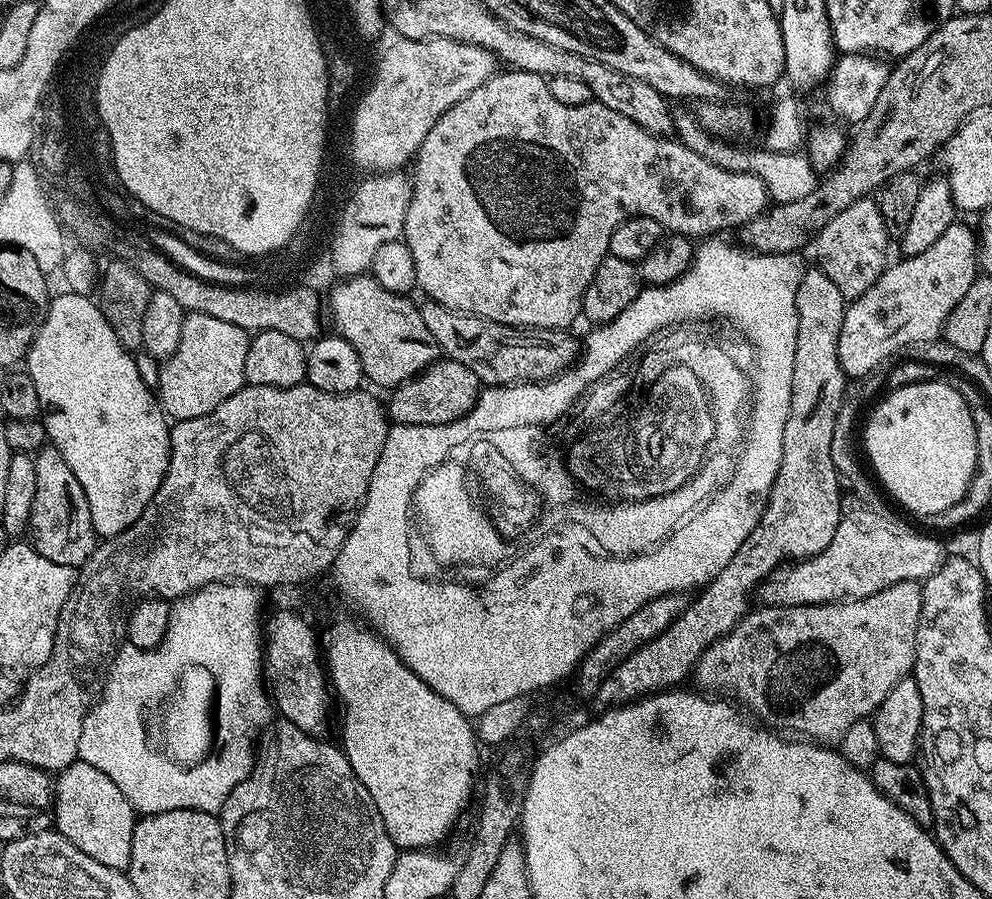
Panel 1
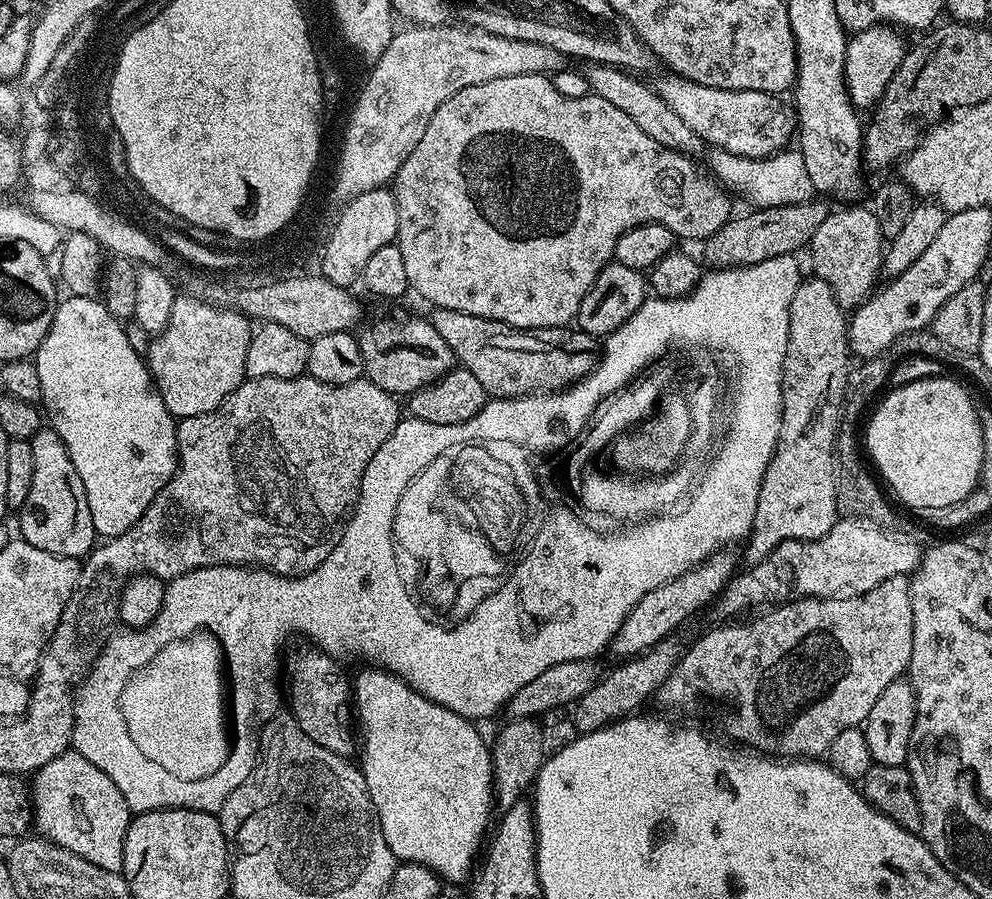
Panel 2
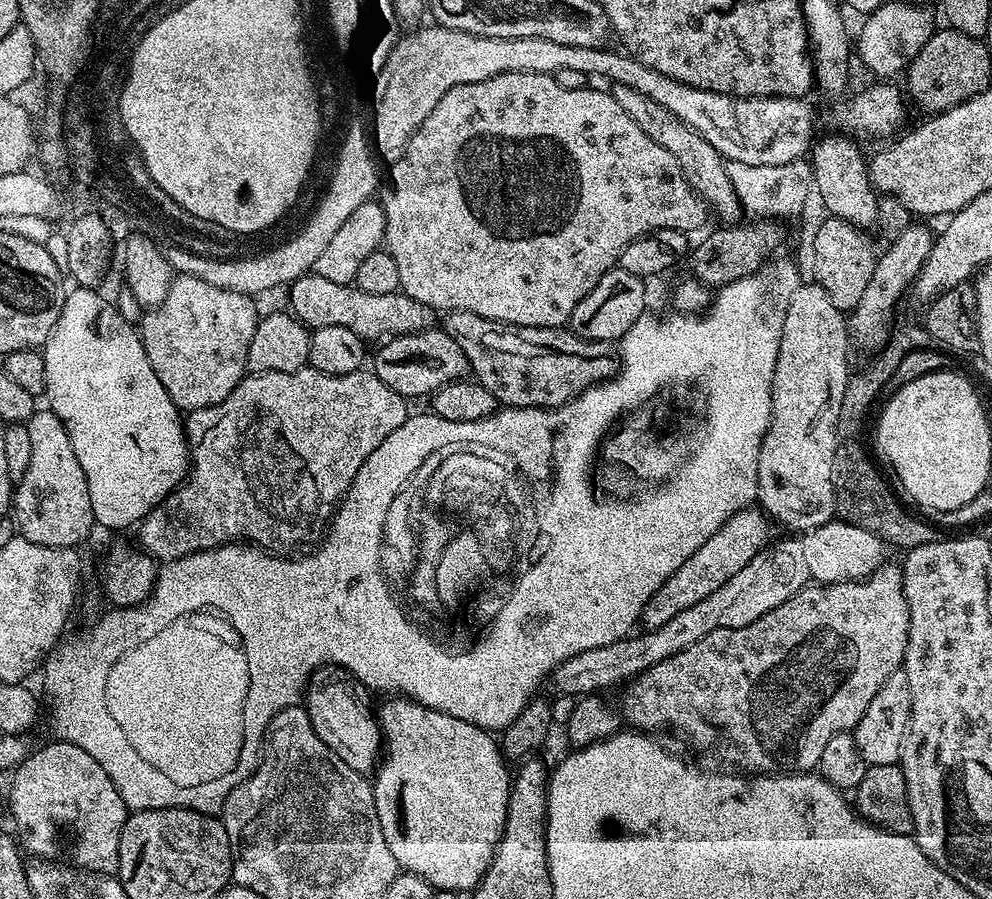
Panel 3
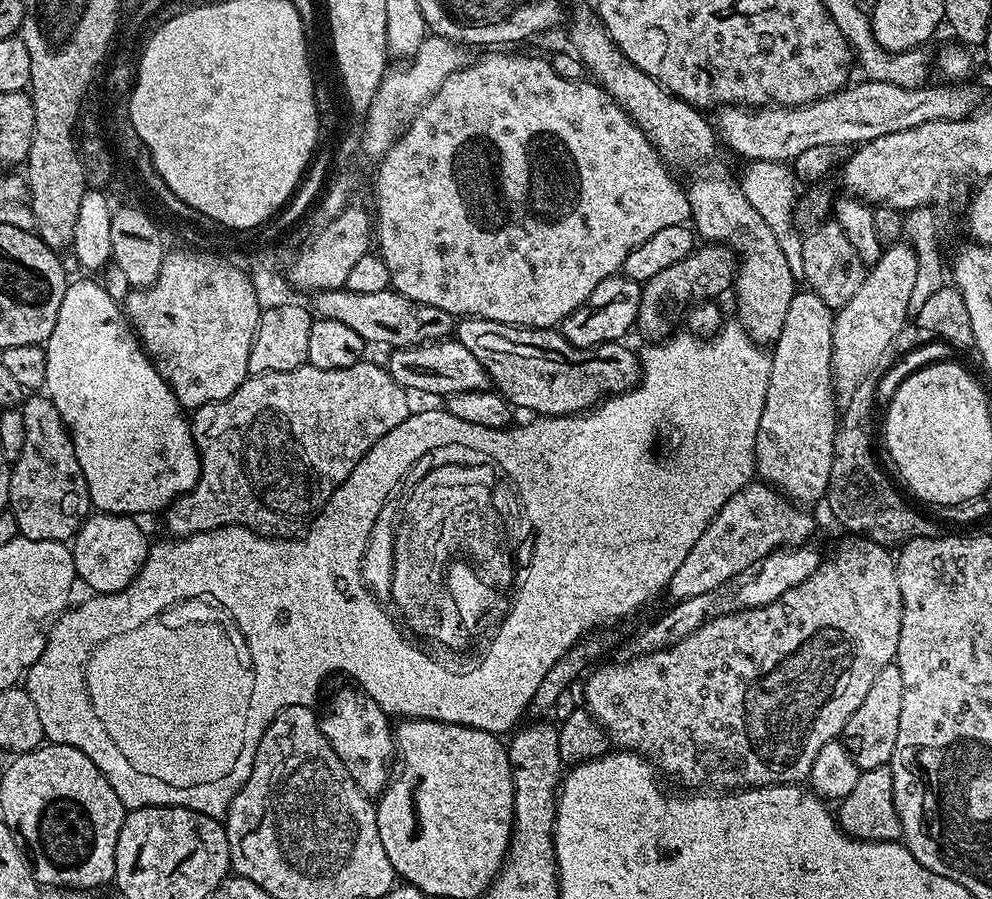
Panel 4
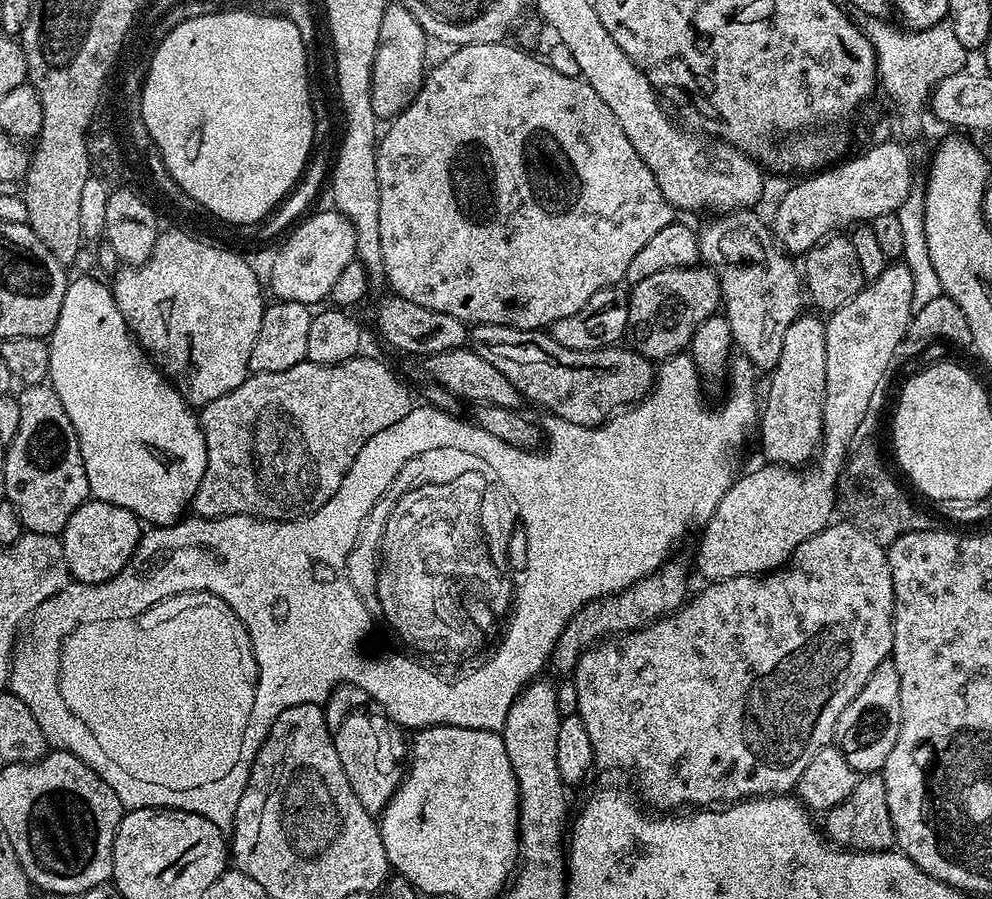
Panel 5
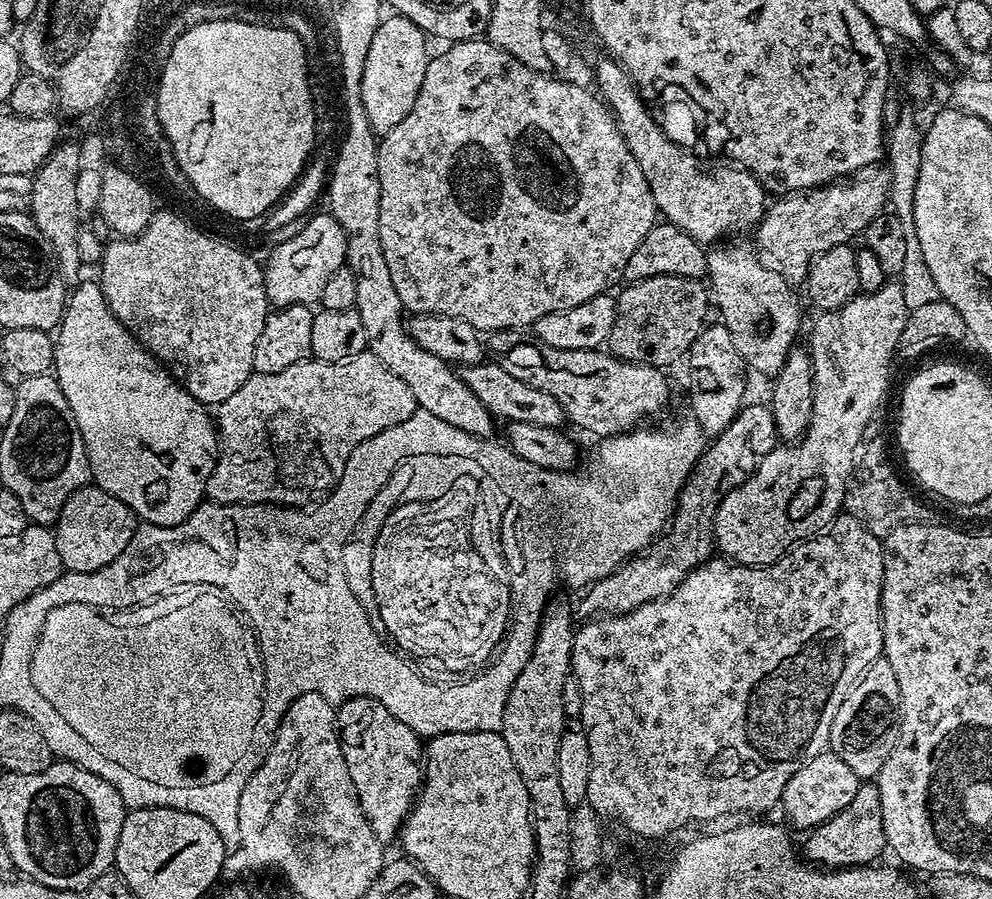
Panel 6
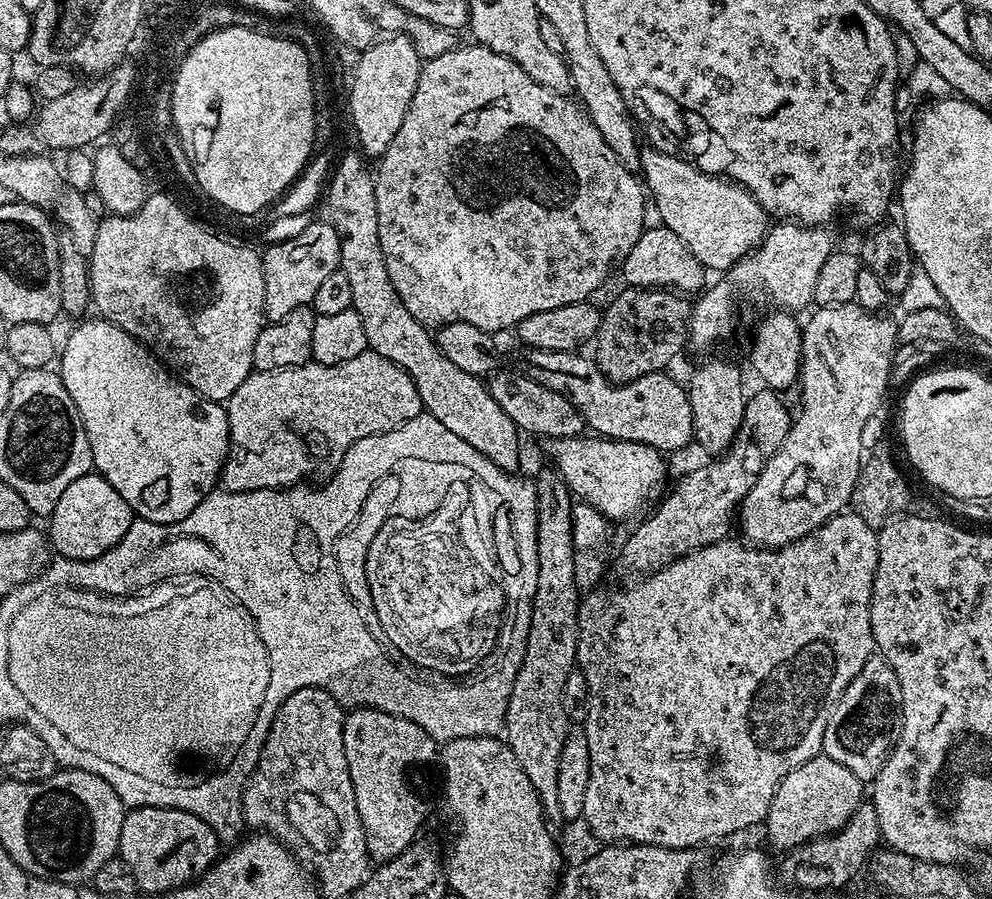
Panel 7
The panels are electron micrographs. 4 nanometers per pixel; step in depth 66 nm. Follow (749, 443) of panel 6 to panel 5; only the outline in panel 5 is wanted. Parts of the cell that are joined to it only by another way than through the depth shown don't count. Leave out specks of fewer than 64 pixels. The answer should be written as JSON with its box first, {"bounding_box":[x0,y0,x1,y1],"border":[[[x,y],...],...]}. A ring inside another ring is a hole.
{"bounding_box":[550,562,688,677],"border":[[[666,562],[658,571],[651,572],[644,580],[632,584],[624,592],[584,604],[582,610],[578,610],[574,618],[570,618],[564,633],[558,638],[550,657],[550,668],[560,676],[571,677],[576,671],[576,663],[580,661],[580,656],[593,644],[598,644],[605,638],[634,632],[681,607],[686,600],[684,583],[688,580],[688,572],[682,565],[672,563]]]}

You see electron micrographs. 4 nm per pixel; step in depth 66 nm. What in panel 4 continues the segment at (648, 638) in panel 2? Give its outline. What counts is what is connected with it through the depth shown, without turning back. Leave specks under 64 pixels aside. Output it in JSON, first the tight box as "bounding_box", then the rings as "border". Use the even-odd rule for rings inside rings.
{"bounding_box":[667,482,812,601],"border":[[[767,482],[747,484],[728,499],[726,506],[722,506],[706,526],[702,538],[690,546],[690,554],[686,554],[682,566],[678,566],[670,578],[667,595],[678,601],[706,594],[742,574],[742,570],[754,566],[771,552],[803,545],[812,532],[812,520],[803,511],[807,512]]]}

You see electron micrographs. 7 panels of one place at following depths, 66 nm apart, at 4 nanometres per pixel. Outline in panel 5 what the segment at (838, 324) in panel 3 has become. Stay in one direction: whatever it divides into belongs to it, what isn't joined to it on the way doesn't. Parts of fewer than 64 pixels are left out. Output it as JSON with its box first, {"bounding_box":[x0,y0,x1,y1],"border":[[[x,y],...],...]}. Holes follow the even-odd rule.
{"bounding_box":[758,314,825,465],"border":[[[801,314],[786,330],[782,354],[767,377],[768,393],[765,396],[763,393],[762,396],[758,430],[760,426],[760,448],[765,456],[763,459],[773,464],[807,465],[817,455],[824,435],[825,321],[819,315],[816,316]]]}

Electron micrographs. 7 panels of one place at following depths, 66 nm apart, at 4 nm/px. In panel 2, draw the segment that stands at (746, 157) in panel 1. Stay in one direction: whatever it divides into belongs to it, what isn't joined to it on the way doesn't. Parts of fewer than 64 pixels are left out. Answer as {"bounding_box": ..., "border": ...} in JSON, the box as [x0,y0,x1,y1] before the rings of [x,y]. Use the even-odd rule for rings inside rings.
{"bounding_box":[704,147,815,208],"border":[[[709,147],[705,151],[704,158],[708,160],[711,175],[723,187],[742,192],[754,202],[755,207],[773,208],[807,203],[815,191],[810,174],[807,173],[806,162],[803,161],[800,152],[794,148],[784,149],[766,159],[752,159],[730,154],[721,148]]]}

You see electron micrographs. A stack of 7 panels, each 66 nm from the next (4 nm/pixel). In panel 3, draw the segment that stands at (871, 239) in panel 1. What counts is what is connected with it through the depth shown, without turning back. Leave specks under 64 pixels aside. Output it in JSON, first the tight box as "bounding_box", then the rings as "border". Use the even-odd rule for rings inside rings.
{"bounding_box":[812,218,878,313],"border":[[[824,218],[812,236],[812,272],[815,283],[830,294],[830,302],[838,306],[842,313],[851,313],[852,309],[862,302],[862,293],[870,282],[870,274],[874,274],[874,266],[878,255],[872,249],[872,240],[867,231],[855,228],[850,222],[835,218]]]}

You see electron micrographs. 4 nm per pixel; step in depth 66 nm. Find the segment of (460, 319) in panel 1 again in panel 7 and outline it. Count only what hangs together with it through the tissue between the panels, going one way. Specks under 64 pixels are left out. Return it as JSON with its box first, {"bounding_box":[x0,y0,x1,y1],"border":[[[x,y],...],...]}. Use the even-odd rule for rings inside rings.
{"bounding_box":[527,348,694,454],"border":[[[534,348],[527,354],[527,375],[546,386],[549,393],[567,396],[595,435],[609,440],[637,440],[665,454],[693,443],[694,414],[689,389],[668,376],[667,371],[651,372],[625,384],[614,384],[600,373],[595,359],[588,357],[587,360],[579,351],[547,352]]]}

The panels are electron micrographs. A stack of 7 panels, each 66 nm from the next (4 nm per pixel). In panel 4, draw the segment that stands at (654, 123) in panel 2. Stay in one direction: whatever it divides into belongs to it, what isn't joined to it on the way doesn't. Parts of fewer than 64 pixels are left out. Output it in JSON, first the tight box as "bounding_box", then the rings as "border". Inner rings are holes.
{"bounding_box":[685,174,798,346],"border":[[[704,174],[687,184],[685,192],[695,233],[707,243],[722,243],[741,254],[734,281],[739,323],[756,343],[762,346],[775,343],[798,290],[798,282],[792,276],[770,226],[750,204],[735,177]]]}

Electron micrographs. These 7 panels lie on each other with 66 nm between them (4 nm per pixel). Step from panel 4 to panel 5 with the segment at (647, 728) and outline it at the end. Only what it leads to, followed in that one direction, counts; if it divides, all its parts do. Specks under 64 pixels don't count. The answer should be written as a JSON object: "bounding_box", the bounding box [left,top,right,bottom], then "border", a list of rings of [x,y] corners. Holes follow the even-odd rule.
{"bounding_box":[574,523,894,814],"border":[[[829,523],[818,534],[806,538],[806,542],[802,542],[802,546],[792,553],[787,566],[767,574],[735,576],[709,583],[704,586],[708,588],[702,589],[693,600],[691,597],[675,612],[661,616],[653,624],[634,632],[605,638],[580,656],[574,673],[575,711],[586,726],[586,734],[590,734],[592,759],[599,767],[601,764],[604,768],[621,768],[624,772],[632,772],[636,779],[635,791],[649,809],[668,814],[689,806],[727,806],[745,798],[791,793],[802,778],[802,770],[810,766],[810,758],[814,758],[818,750],[829,747],[842,710],[846,710],[858,690],[866,686],[876,667],[891,657],[894,594],[885,545],[879,544],[853,524],[839,523]]]}

